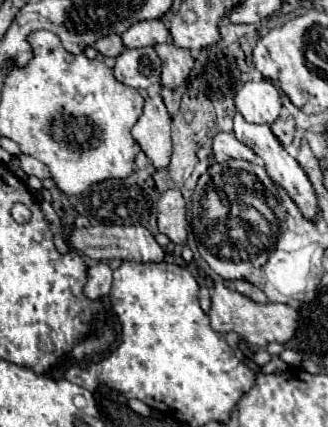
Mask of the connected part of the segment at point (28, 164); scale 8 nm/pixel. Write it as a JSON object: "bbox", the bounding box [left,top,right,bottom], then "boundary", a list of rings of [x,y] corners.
{"bbox":[18,154,50,180],"boundary":[[[20,154],[18,158],[20,158],[20,168],[22,168],[28,176],[36,176],[36,178],[40,178],[40,180],[50,178],[48,168],[46,168],[40,160],[36,160],[36,158],[32,158],[32,156],[26,156],[26,154]]]}

